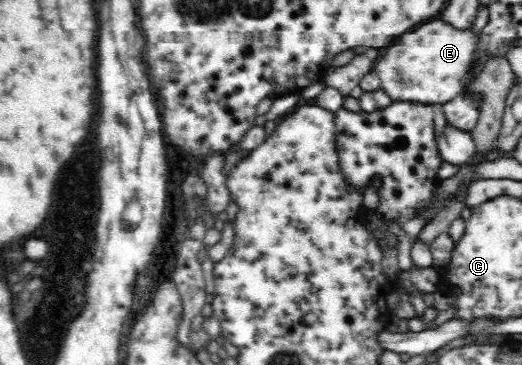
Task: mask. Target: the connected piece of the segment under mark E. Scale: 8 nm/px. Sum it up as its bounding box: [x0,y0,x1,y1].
[374,18,475,105]

